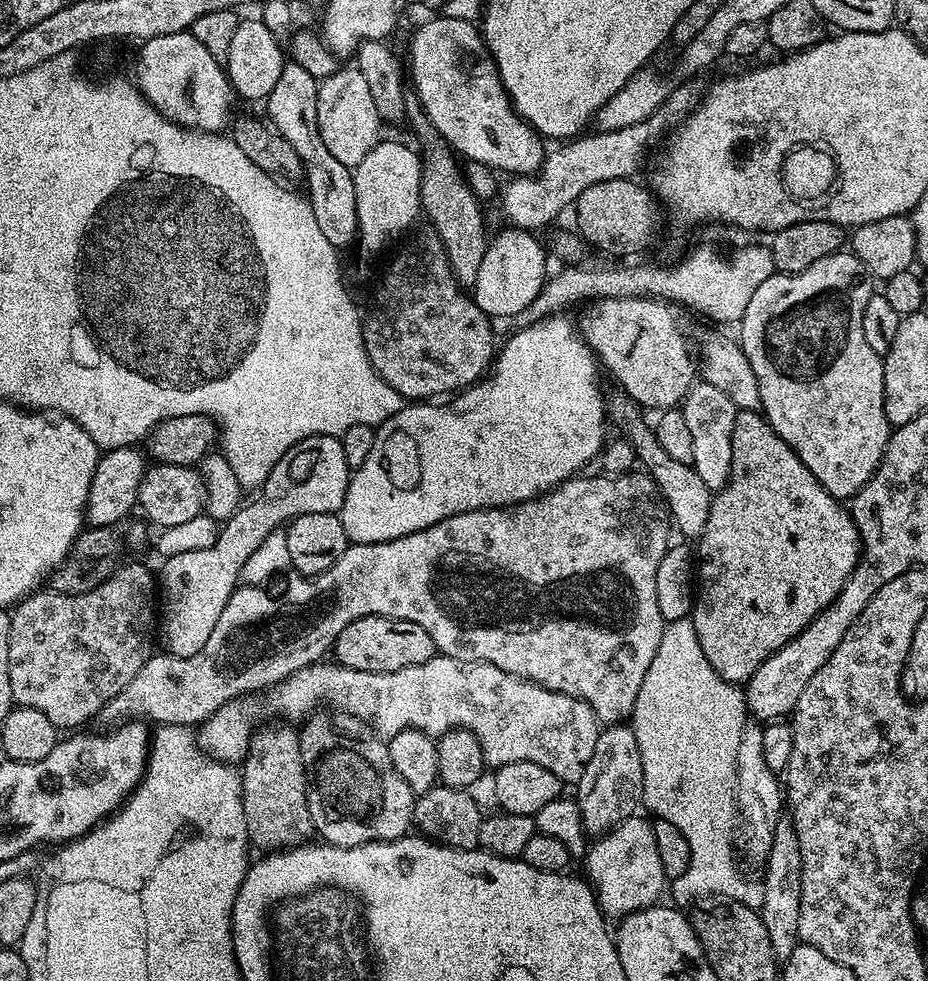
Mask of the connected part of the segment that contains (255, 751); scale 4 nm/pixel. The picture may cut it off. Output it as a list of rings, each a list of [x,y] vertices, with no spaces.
[[[276,722],[273,728],[265,732],[257,731],[248,744],[248,755],[242,761],[240,785],[244,793],[244,813],[248,827],[248,839],[253,845],[264,850],[287,850],[298,848],[313,839],[314,829],[308,805],[308,775],[304,772],[304,763],[300,753],[300,734],[291,723]]]

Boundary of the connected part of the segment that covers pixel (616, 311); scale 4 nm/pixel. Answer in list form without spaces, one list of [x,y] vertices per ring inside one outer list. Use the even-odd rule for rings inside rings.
[[[610,296],[600,298],[591,305],[588,316],[584,316],[578,320],[578,331],[583,336],[585,343],[596,354],[596,359],[599,363],[608,370],[609,374],[620,383],[619,391],[623,395],[628,396],[633,402],[639,404],[641,409],[649,410],[648,408],[656,408],[655,410],[672,410],[683,401],[684,397],[689,392],[693,391],[695,380],[698,380],[698,364],[692,361],[692,348],[688,345],[688,340],[684,337],[684,328],[680,325],[680,320],[676,317],[677,309],[671,303],[661,302],[656,298],[633,298],[631,296]]]

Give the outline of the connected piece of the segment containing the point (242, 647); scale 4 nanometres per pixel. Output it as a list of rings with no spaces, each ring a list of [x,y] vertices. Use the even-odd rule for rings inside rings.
[[[633,470],[627,476],[606,476],[595,474],[580,474],[575,478],[558,485],[552,491],[543,493],[535,500],[527,500],[515,506],[507,508],[483,508],[477,512],[463,512],[457,516],[446,518],[434,526],[430,526],[421,532],[415,532],[409,536],[403,536],[390,542],[378,542],[377,544],[354,544],[349,543],[347,550],[338,558],[334,566],[330,566],[322,574],[314,578],[303,576],[302,573],[292,570],[287,573],[288,580],[280,578],[275,581],[276,597],[272,597],[267,587],[264,586],[240,586],[237,587],[221,617],[210,631],[206,644],[192,657],[176,657],[169,654],[153,654],[134,674],[130,686],[115,696],[108,705],[100,711],[99,719],[109,720],[110,725],[116,726],[121,722],[131,721],[133,718],[143,718],[153,725],[163,726],[166,724],[179,724],[181,726],[199,726],[219,710],[226,702],[247,697],[248,692],[256,692],[259,688],[271,689],[273,686],[285,680],[290,674],[302,670],[306,666],[323,661],[324,656],[333,651],[338,634],[350,622],[367,616],[385,616],[391,620],[405,620],[414,622],[414,626],[422,626],[430,638],[434,638],[437,653],[441,656],[449,656],[457,662],[469,664],[489,664],[498,670],[502,670],[510,676],[516,676],[519,680],[527,680],[530,684],[536,684],[539,688],[545,688],[551,692],[561,692],[572,696],[576,700],[585,700],[592,707],[592,713],[596,715],[601,725],[625,723],[631,717],[634,710],[634,702],[638,698],[638,690],[642,690],[642,678],[646,678],[646,670],[650,670],[650,662],[654,662],[654,654],[658,650],[658,642],[662,642],[664,633],[664,620],[658,606],[657,577],[659,562],[670,547],[668,540],[668,528],[670,532],[670,517],[668,506],[660,497],[660,491],[652,477],[643,470]]]

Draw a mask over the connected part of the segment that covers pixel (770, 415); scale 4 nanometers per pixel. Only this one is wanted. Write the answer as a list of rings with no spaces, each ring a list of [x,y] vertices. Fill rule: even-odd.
[[[841,250],[832,256],[821,258],[819,262],[814,262],[814,266],[806,266],[806,270],[801,272],[773,274],[770,278],[766,278],[766,282],[758,286],[754,298],[750,298],[750,303],[746,305],[746,314],[738,321],[738,329],[740,328],[738,343],[750,362],[750,370],[754,370],[754,378],[758,378],[758,394],[764,419],[794,450],[794,454],[798,454],[806,470],[810,470],[810,474],[818,478],[824,489],[841,502],[855,496],[862,490],[862,486],[866,486],[866,482],[870,482],[870,478],[876,473],[876,467],[880,464],[880,459],[884,456],[890,435],[890,425],[884,409],[884,362],[881,356],[870,350],[865,336],[862,335],[862,310],[866,310],[866,302],[874,294],[871,283],[873,284],[873,281],[866,265],[851,250]]]

